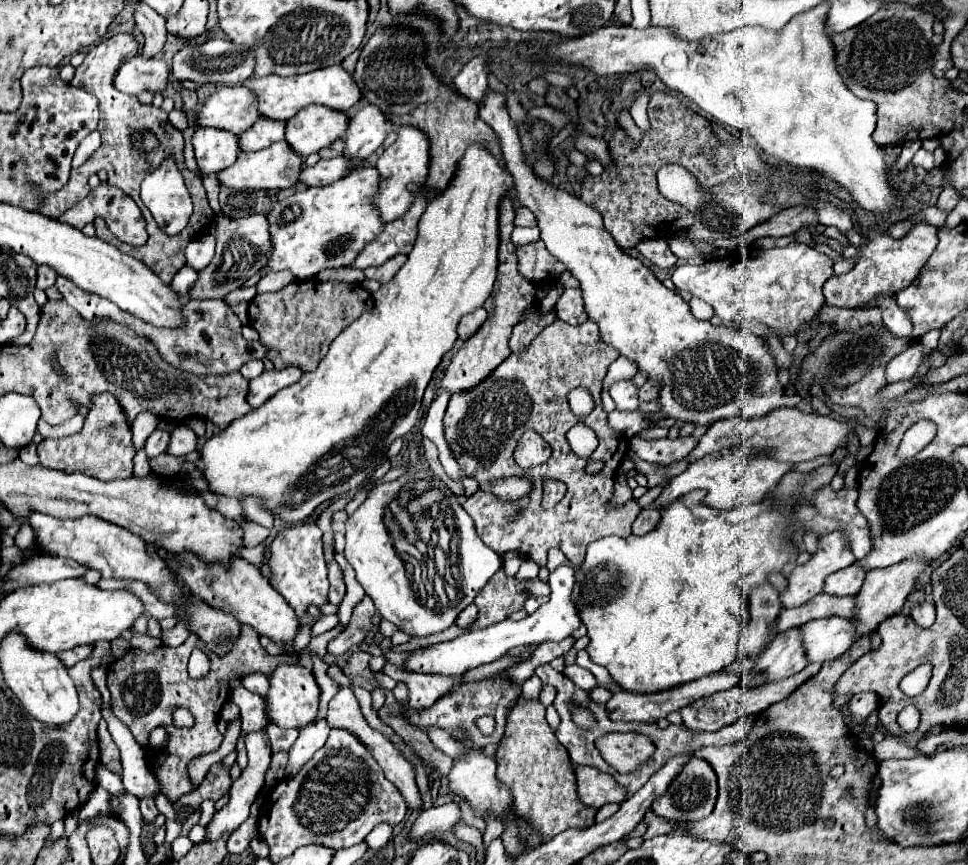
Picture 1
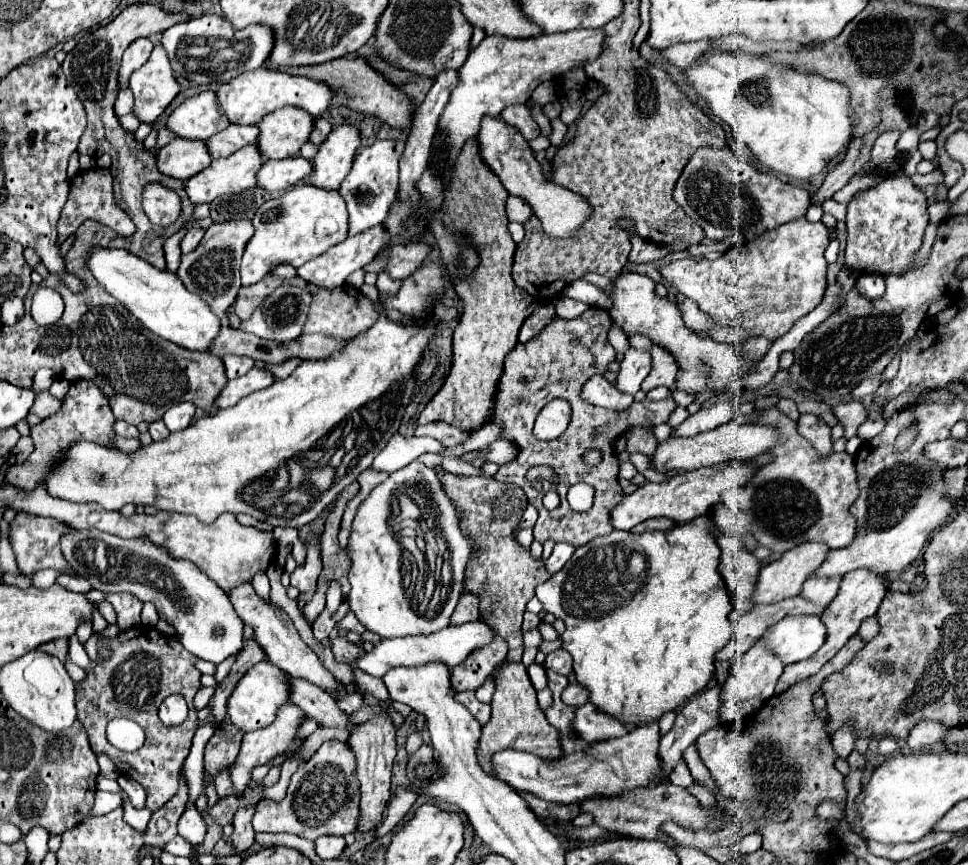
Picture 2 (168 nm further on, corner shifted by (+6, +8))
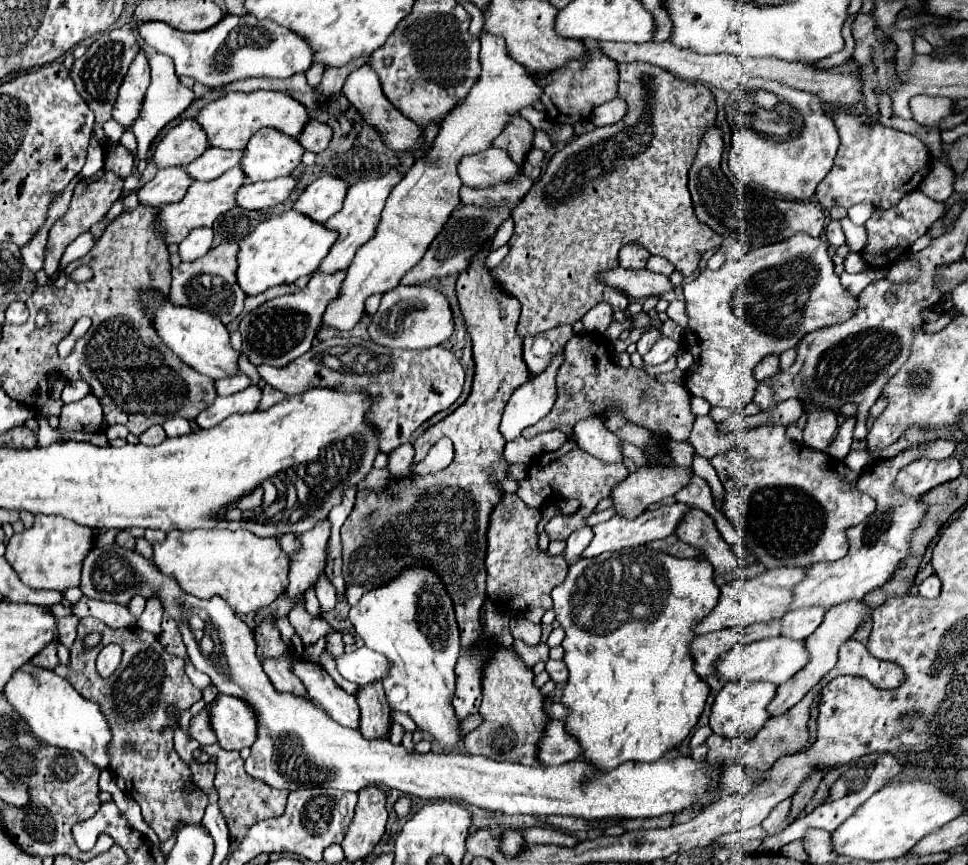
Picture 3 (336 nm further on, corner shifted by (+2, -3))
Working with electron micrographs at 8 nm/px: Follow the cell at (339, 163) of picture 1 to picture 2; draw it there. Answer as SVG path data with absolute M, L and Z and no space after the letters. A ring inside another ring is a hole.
M291 157L281 161L267 161L257 173L257 185L267 191L291 189L301 181L307 181L313 171L313 163L303 157Z

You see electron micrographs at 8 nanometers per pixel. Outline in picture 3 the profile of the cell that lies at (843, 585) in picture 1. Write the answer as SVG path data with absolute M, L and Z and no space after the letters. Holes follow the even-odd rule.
M801 608L795 612L787 612L781 618L781 628L783 628L781 636L793 638L793 640L805 640L821 624L823 614L825 614L825 608Z

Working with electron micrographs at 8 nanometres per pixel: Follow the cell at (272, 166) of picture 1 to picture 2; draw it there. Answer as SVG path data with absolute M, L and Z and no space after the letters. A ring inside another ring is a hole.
M247 145L247 149L239 149L231 157L213 159L213 163L207 169L203 169L195 177L191 177L187 181L187 195L193 203L211 203L219 195L229 195L229 193L239 193L243 189L251 189L251 187L255 187L255 173L265 163L267 163L267 159L263 157L263 153L259 153L259 149L255 149L255 145Z

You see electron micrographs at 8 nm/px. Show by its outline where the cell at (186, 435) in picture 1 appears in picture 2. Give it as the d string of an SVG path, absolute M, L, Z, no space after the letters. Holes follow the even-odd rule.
M155 421L155 423L149 425L149 433L151 433L153 441L161 441L161 439L165 439L169 435L169 429L165 427L163 421Z

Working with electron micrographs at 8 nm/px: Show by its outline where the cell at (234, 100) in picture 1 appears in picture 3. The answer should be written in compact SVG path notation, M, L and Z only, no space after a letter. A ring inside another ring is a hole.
M183 120L161 138L151 160L157 164L157 168L187 166L207 148L209 144L199 124L195 120Z

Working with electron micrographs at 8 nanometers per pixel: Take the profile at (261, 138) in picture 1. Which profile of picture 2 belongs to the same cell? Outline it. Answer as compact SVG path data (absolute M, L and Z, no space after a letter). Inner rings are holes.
M229 125L225 131L215 133L211 139L207 139L209 151L215 159L219 157L229 157L231 153L239 151L241 147L255 143L255 137L259 137L259 129L253 125Z

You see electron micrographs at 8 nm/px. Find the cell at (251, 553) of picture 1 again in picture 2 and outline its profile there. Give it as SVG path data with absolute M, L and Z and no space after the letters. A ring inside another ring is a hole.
M257 573L251 581L251 585L255 587L257 595L261 595L265 601L269 601L269 581L267 581L267 575L265 573Z

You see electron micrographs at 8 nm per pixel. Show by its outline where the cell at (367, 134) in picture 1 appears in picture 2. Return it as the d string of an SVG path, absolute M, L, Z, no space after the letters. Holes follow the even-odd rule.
M337 125L313 159L315 169L309 177L309 183L325 189L339 189L343 179L351 171L353 157L359 145L361 131L355 125Z

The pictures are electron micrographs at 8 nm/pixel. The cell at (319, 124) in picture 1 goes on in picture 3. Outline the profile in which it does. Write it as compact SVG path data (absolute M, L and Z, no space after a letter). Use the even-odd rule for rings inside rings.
M263 128L251 136L239 166L249 182L275 180L289 176L301 162L303 152L303 146L295 138L283 136L273 128Z

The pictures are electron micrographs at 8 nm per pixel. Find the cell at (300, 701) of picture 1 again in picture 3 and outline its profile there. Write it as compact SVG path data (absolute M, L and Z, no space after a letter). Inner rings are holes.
M219 694L209 706L209 720L223 750L241 750L257 738L255 714L239 698Z

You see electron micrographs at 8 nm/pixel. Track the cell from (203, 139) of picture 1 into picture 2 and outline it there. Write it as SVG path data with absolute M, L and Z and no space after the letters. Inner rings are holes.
M175 137L157 155L157 165L165 175L185 181L211 165L211 161L213 157L207 153L205 141L187 141L183 137Z

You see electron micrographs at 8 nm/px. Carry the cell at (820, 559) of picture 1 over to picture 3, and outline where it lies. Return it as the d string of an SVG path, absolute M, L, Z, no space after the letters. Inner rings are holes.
M775 568L775 570L765 570L763 574L749 578L749 580L735 580L731 584L721 586L721 596L717 606L701 618L695 626L695 634L707 634L731 626L751 626L757 622L767 622L767 620L779 620L785 612L787 606L791 604L793 598L793 586L805 576L805 568Z

